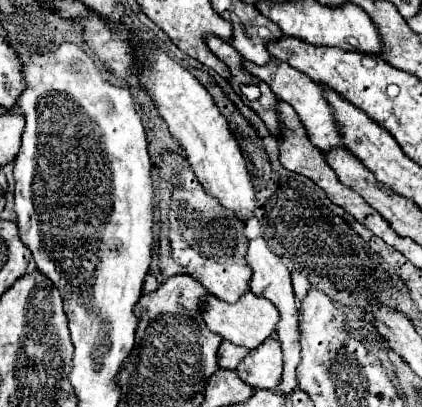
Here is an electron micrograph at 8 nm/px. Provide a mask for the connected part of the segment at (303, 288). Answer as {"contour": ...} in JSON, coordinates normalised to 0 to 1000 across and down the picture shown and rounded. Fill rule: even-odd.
{"contour":[[[704,666],[690,668],[692,700],[699,720],[699,735],[704,740],[706,754],[711,737],[720,735],[720,727],[730,720],[735,708],[735,695],[727,683]]]}

